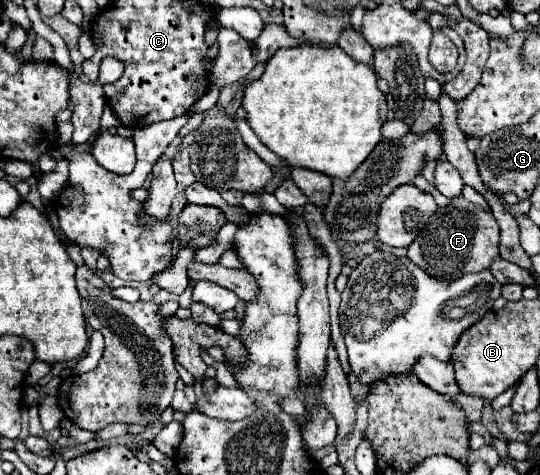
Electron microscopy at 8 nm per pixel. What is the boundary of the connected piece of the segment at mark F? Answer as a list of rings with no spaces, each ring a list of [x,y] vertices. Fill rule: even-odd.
[[[463,197],[451,199],[449,205],[437,207],[427,221],[425,229],[419,231],[415,241],[409,245],[409,259],[425,269],[429,275],[451,281],[465,273],[477,273],[489,269],[491,261],[499,255],[499,225],[489,209],[483,209]]]

